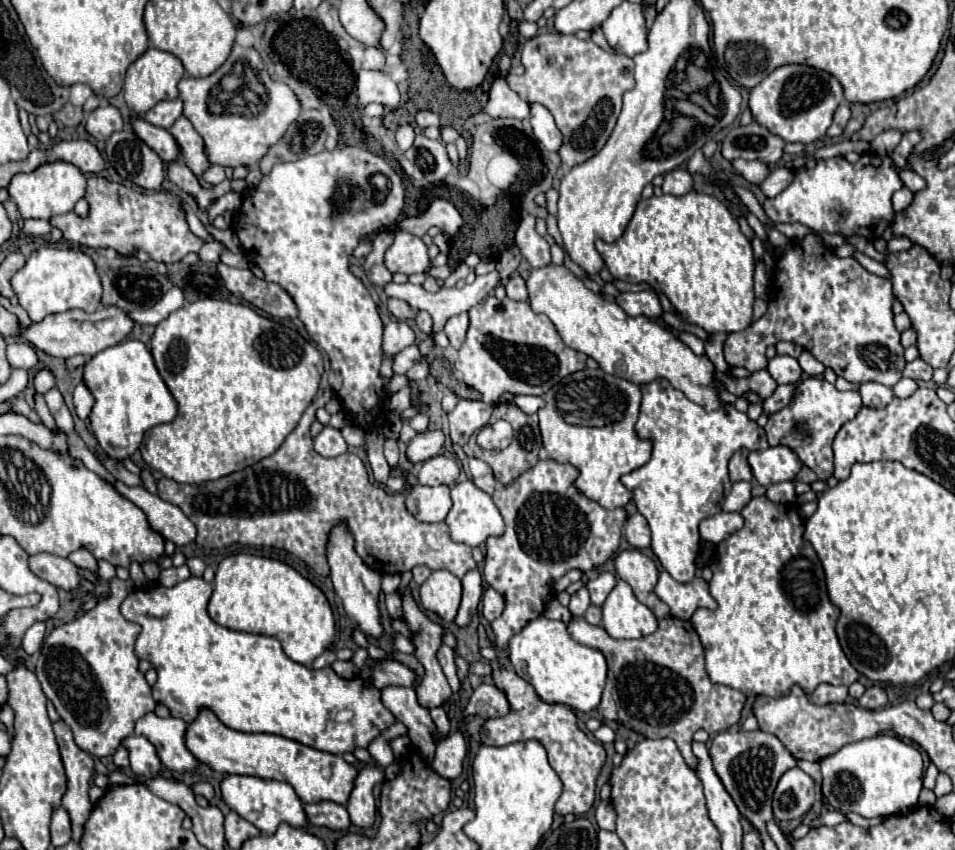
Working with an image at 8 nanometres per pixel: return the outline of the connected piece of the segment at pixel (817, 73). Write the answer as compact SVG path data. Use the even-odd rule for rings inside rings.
M788 64L770 72L760 84L750 90L748 108L754 116L754 122L766 126L784 142L810 144L826 134L828 126L832 124L834 110L842 100L842 86L832 74L810 66Z

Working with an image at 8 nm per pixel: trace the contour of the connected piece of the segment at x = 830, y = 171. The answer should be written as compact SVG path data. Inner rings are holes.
M862 154L856 164L850 164L844 156L836 156L820 160L810 170L798 172L784 192L764 202L764 212L774 222L800 222L818 234L840 234L844 238L864 236L876 240L892 222L892 194L902 186L888 156Z

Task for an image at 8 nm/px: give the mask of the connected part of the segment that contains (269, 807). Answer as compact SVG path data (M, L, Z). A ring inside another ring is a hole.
M226 776L220 782L222 800L230 810L234 810L240 818L254 824L262 834L276 832L280 822L288 822L292 826L306 826L306 814L302 808L302 800L296 796L294 788L288 782L278 780L262 780L256 776Z

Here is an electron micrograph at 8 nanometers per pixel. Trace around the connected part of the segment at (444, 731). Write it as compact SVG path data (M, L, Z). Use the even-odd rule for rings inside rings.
M434 708L430 710L430 715L436 724L436 732L438 738L445 738L448 736L450 731L450 720L444 712L444 708Z

